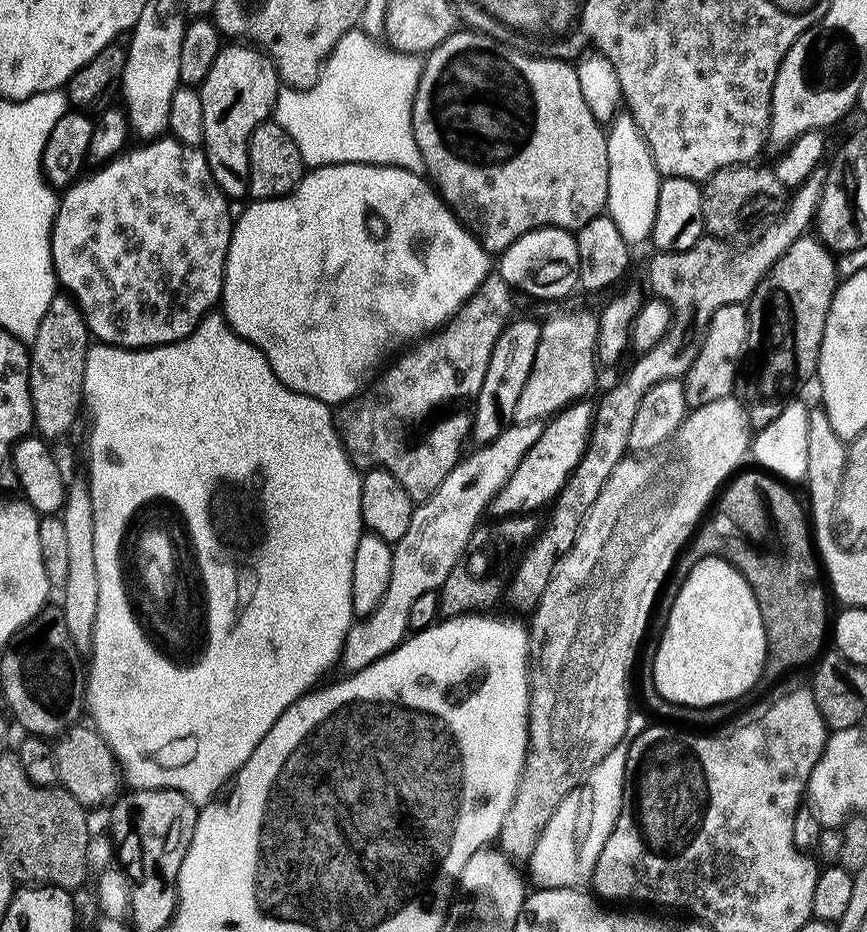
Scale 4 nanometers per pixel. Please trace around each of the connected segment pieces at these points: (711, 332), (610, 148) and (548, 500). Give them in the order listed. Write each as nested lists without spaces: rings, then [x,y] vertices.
[[[744,304],[722,306],[700,341],[700,349],[690,366],[684,385],[684,403],[689,409],[718,402],[718,398],[733,395],[742,372],[742,361],[748,351],[748,309]]]
[[[620,112],[613,117],[607,135],[607,202],[606,214],[630,246],[651,239],[658,210],[660,172],[654,166],[649,146],[631,113]]]
[[[587,399],[577,400],[568,407],[560,409],[545,423],[542,438],[534,442],[526,458],[518,462],[518,470],[510,474],[510,482],[506,482],[506,486],[502,486],[500,493],[492,499],[491,515],[503,518],[532,514],[537,511],[535,508],[553,503],[587,450],[594,413],[593,405],[591,403],[588,405],[588,403]]]

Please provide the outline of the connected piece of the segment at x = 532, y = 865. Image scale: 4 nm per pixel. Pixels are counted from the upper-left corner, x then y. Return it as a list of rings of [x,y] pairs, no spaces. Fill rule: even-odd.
[[[628,744],[614,746],[598,766],[588,774],[582,785],[584,800],[588,804],[572,804],[571,799],[563,800],[554,810],[550,822],[541,830],[540,837],[533,845],[532,856],[526,868],[532,871],[532,880],[537,889],[542,888],[580,888],[591,881],[592,871],[596,865],[598,854],[602,854],[602,846],[606,838],[614,830],[614,822],[618,822],[618,814],[624,797],[624,771],[628,757]]]

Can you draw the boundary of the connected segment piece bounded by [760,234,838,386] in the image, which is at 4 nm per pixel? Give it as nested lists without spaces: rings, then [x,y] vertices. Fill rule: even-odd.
[[[805,234],[777,258],[760,282],[772,282],[770,288],[784,288],[786,298],[792,298],[796,310],[796,350],[800,362],[800,370],[796,374],[802,378],[802,386],[807,385],[816,376],[816,364],[820,360],[820,347],[826,330],[826,314],[830,314],[830,302],[838,287],[837,257],[823,240]]]

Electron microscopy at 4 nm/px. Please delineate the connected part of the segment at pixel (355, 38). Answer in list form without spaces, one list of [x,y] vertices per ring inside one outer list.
[[[363,30],[347,32],[325,60],[324,71],[315,86],[280,89],[274,119],[294,138],[298,154],[302,154],[309,169],[322,168],[325,164],[382,164],[417,174],[424,172],[424,159],[412,133],[412,103],[420,81],[421,61],[403,52],[384,49],[372,40],[375,39]]]

